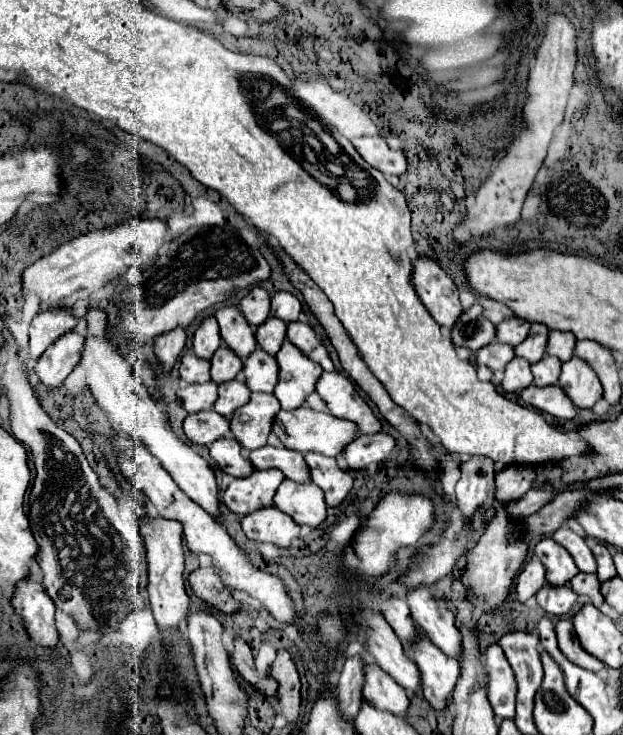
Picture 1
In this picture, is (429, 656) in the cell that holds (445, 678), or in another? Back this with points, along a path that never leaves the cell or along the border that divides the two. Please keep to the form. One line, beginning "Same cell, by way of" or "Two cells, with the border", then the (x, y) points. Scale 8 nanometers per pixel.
Same cell, by way of (440, 666)

